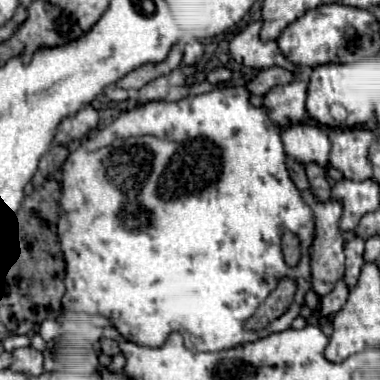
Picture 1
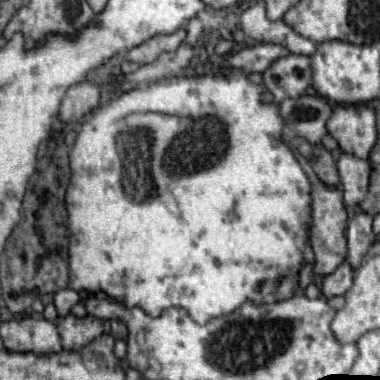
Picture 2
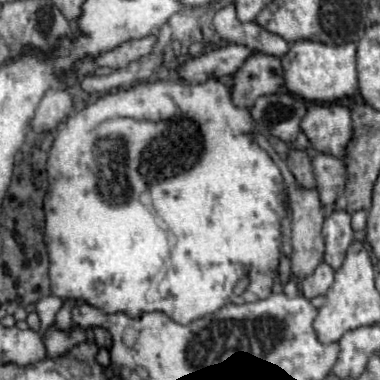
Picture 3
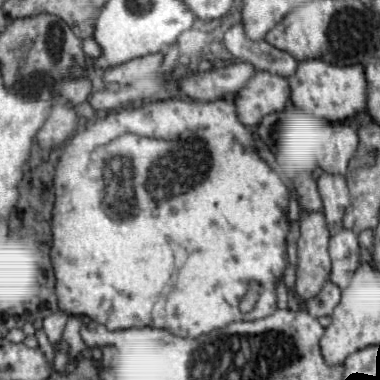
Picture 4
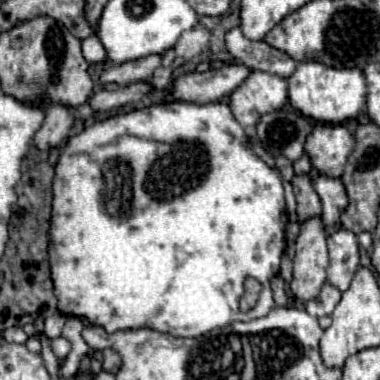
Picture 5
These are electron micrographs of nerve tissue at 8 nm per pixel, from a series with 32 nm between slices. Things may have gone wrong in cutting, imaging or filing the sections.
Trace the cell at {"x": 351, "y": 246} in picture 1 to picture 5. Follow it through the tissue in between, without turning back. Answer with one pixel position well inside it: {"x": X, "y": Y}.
{"x": 343, "y": 245}

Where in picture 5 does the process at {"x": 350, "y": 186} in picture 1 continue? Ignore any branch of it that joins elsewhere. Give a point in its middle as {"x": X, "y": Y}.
{"x": 332, "y": 193}

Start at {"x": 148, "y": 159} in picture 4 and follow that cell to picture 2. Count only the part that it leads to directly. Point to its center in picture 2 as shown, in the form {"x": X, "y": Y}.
{"x": 164, "y": 213}

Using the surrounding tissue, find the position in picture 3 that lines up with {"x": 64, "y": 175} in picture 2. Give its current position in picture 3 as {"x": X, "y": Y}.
{"x": 42, "y": 181}

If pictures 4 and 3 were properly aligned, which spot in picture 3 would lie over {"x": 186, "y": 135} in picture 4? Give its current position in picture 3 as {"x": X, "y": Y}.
{"x": 177, "y": 119}

